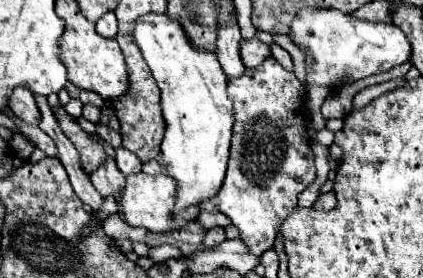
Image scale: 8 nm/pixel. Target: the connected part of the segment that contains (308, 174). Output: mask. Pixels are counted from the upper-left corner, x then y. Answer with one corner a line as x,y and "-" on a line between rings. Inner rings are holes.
269,57
261,65
253,69
245,69
241,77
229,79
227,93
235,107
229,167
227,167
227,175
219,195
201,203
201,209
225,213
233,221
233,225
239,229
241,241
247,245
247,249
259,257
273,247
281,221
293,207
297,207
299,193
305,191
317,177
313,151
307,135
307,107
305,107
307,89
295,77
293,71
283,69
283,65
275,57

